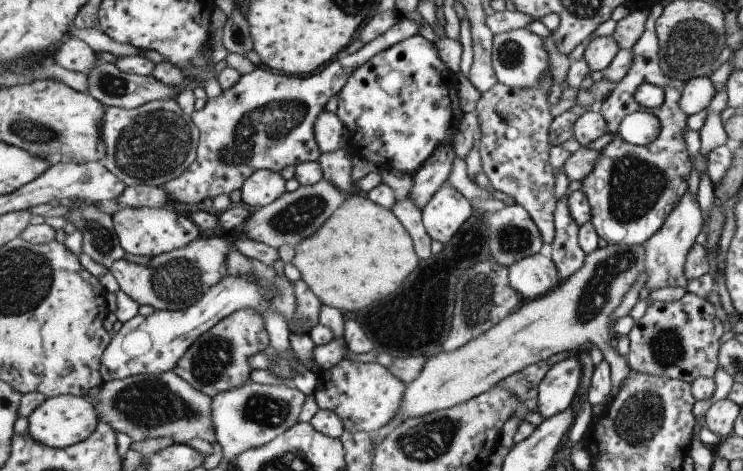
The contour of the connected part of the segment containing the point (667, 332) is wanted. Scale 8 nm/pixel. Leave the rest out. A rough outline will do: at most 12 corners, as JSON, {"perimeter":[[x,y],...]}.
{"perimeter":[[688,291],[628,334],[633,372],[712,378],[723,332]]}

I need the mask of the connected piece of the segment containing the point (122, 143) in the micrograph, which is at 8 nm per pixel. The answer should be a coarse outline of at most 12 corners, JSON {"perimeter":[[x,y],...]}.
{"perimeter":[[175,99],[106,107],[102,163],[127,186],[162,187],[198,158]]}

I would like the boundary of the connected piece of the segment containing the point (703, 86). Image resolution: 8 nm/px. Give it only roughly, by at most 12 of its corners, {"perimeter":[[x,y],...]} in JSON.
{"perimeter":[[708,76],[689,79],[680,109],[687,117],[711,102],[715,87]]}

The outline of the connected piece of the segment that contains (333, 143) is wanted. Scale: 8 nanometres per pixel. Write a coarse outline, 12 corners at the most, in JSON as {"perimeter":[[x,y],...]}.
{"perimeter":[[325,109],[315,132],[323,153],[345,148],[348,130]]}

